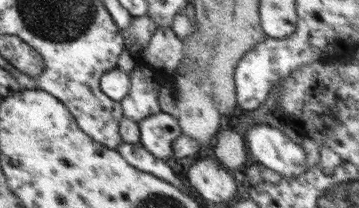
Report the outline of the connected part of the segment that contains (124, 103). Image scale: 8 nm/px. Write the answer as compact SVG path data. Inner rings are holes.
M137 64L131 71L131 87L128 95L119 103L122 112L131 120L141 120L160 111L160 87L155 81L153 68L145 64Z

